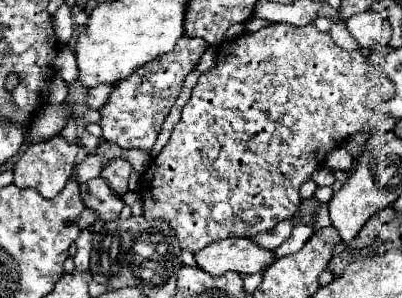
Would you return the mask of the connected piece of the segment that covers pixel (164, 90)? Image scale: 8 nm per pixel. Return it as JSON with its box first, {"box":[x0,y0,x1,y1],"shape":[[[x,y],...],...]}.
{"box":[100,36,208,152],"shape":[[[182,36],[178,40],[178,48],[174,48],[170,54],[164,54],[150,64],[136,68],[134,74],[118,82],[110,94],[108,104],[102,108],[100,126],[104,130],[104,138],[118,144],[120,148],[140,148],[148,152],[154,146],[170,108],[182,92],[184,78],[198,64],[206,48],[208,44],[202,38]]]}

